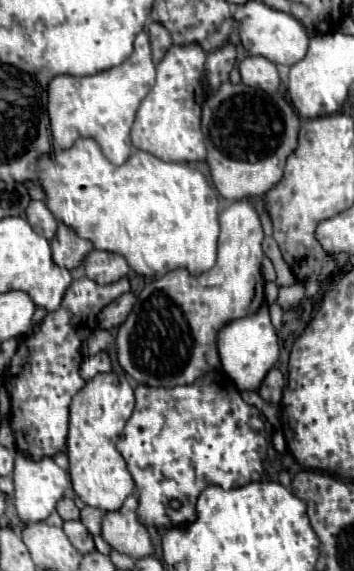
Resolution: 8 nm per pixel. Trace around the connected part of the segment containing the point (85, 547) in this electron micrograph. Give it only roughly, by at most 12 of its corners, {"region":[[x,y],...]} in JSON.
{"region":[[66,521],[64,533],[82,553],[94,549],[92,535],[80,521]]}

